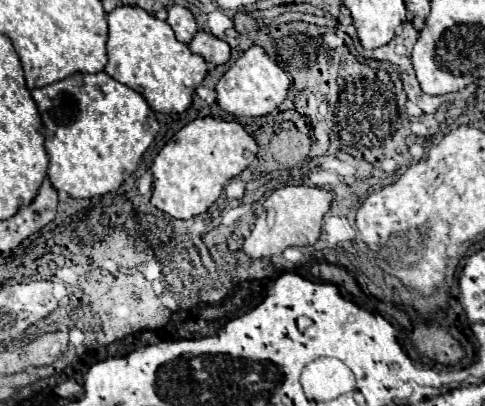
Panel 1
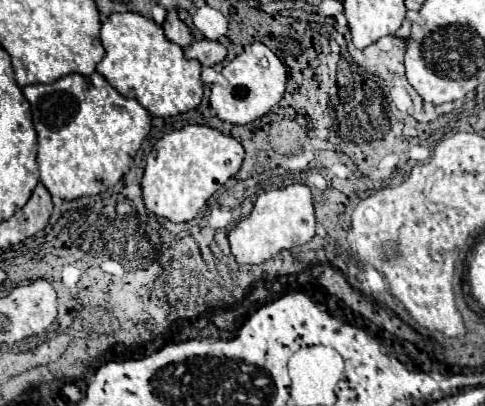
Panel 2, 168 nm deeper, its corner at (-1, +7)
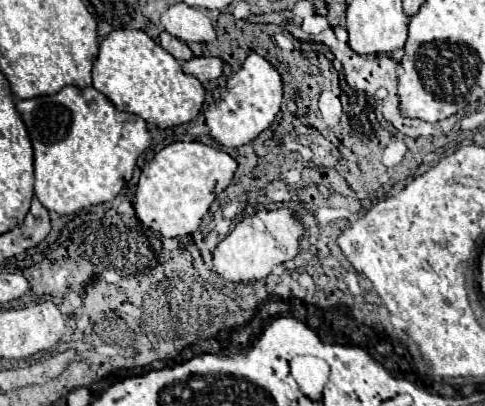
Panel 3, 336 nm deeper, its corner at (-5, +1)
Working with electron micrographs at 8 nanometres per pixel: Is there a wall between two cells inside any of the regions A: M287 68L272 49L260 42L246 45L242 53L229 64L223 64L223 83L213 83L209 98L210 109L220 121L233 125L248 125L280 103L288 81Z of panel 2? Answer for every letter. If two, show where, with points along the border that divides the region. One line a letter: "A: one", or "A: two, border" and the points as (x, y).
A: one

